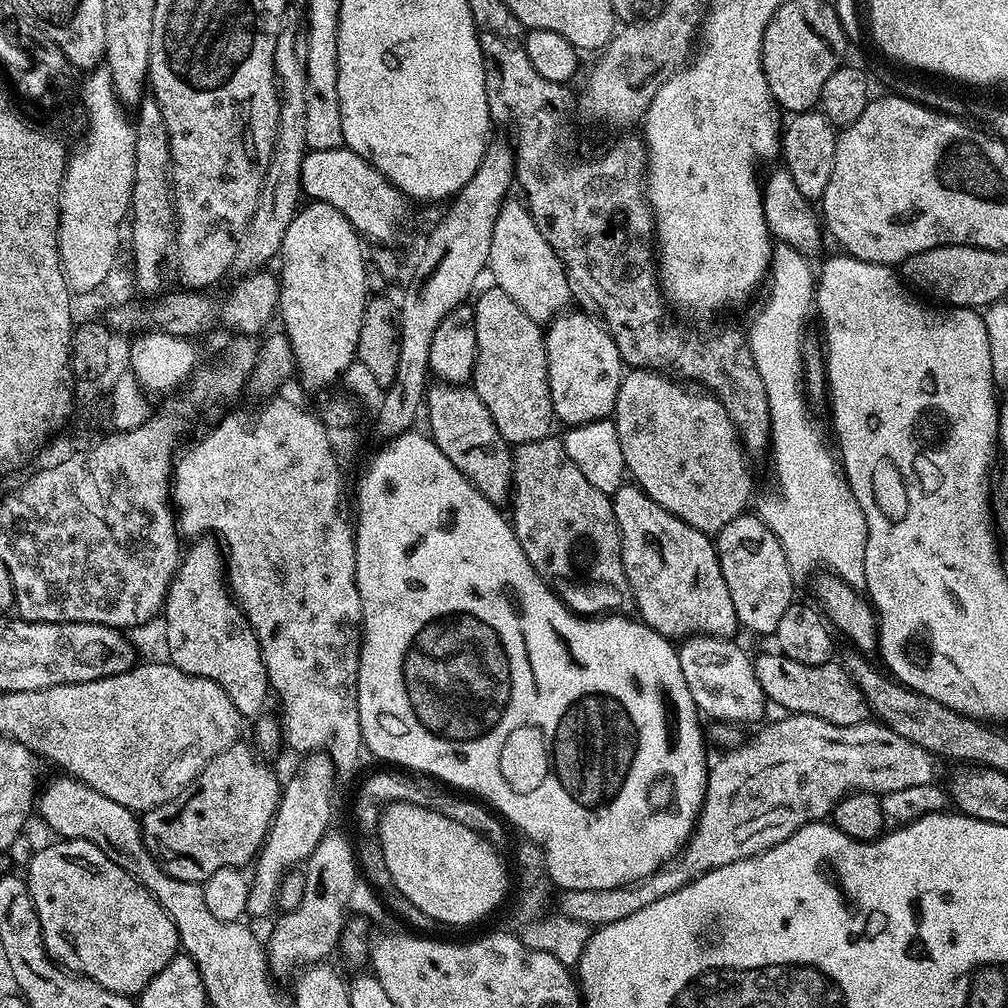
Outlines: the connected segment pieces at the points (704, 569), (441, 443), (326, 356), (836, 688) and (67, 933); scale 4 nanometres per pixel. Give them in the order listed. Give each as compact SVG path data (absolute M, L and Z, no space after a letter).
M631 482L621 484L620 489L611 493L612 509L614 510L614 518L616 525L620 531L620 557L622 558L622 566L626 572L628 585L632 591L630 597L631 603L636 603L635 615L644 621L646 626L650 626L658 634L667 636L673 642L683 641L685 638L696 638L702 636L715 636L717 638L732 638L738 632L736 622L736 611L734 610L734 601L730 599L730 590L726 590L726 578L722 578L722 570L718 562L718 554L716 553L716 545L713 537L706 532L698 531L694 526L690 526L682 518L678 518L674 514L670 514L658 502L654 502L654 498L647 491L644 492L640 488L635 488Z
M436 382L429 387L424 398L428 428L433 442L454 462L454 466L492 504L504 506L509 503L512 490L513 449L498 434L486 402L478 398L476 389L462 384Z
M308 202L297 212L286 229L286 238L278 257L280 286L278 320L288 335L292 359L296 362L298 380L308 388L328 388L356 360L358 334L362 330L362 314L370 299L365 249L360 249L362 237L356 227L334 206L323 202Z
M779 651L764 652L752 660L759 691L764 692L788 714L803 714L834 722L834 726L850 726L867 721L870 716L868 703L855 682L848 677L848 671L839 663L829 662L810 666L794 662L794 658L781 656Z
M60 838L55 842L57 844L48 844L45 848L37 847L26 865L28 889L30 890L30 898L34 902L34 910L38 914L40 937L44 939L44 948L61 968L67 968L68 971L75 972L77 976L84 976L88 980L93 980L98 986L102 986L111 992L117 992L120 996L135 997L143 992L144 987L181 951L178 930L174 926L174 922L168 917L163 906L125 868L114 863L108 857L108 853L98 850L98 846L94 846L85 840L65 840Z

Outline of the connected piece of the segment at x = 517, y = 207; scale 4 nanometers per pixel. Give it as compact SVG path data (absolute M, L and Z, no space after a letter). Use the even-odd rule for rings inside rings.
M515 198L505 200L494 222L494 238L490 238L488 272L490 276L492 274L493 285L509 294L532 321L548 324L571 303L568 276L558 254L550 250L550 242L542 238L527 207L517 200Z

